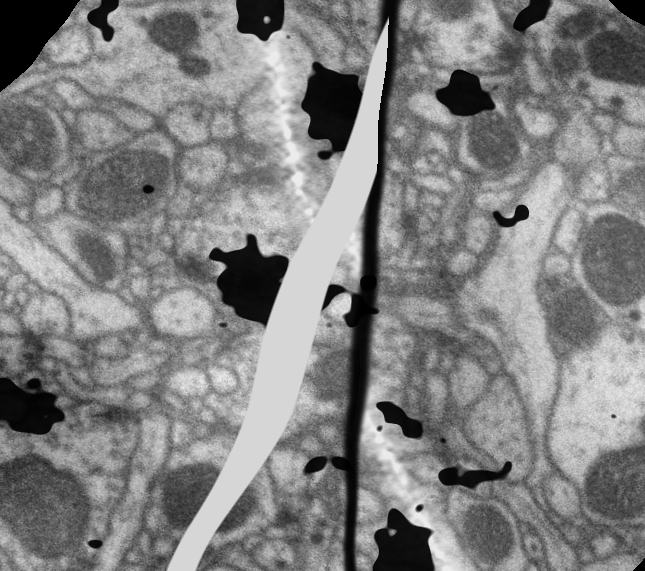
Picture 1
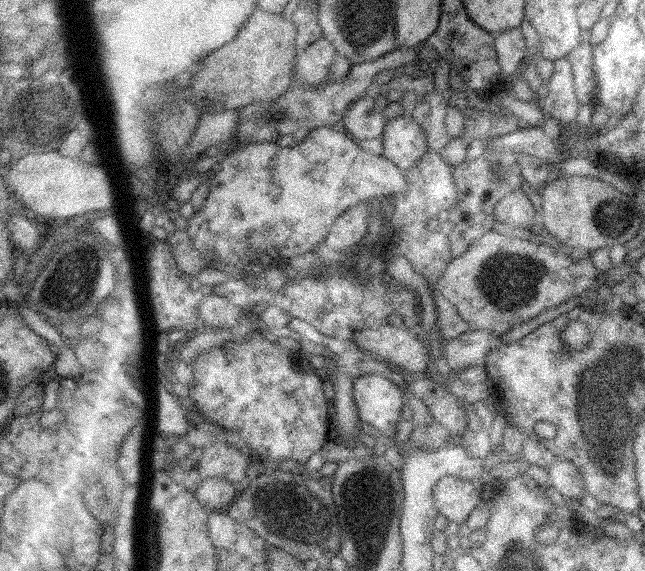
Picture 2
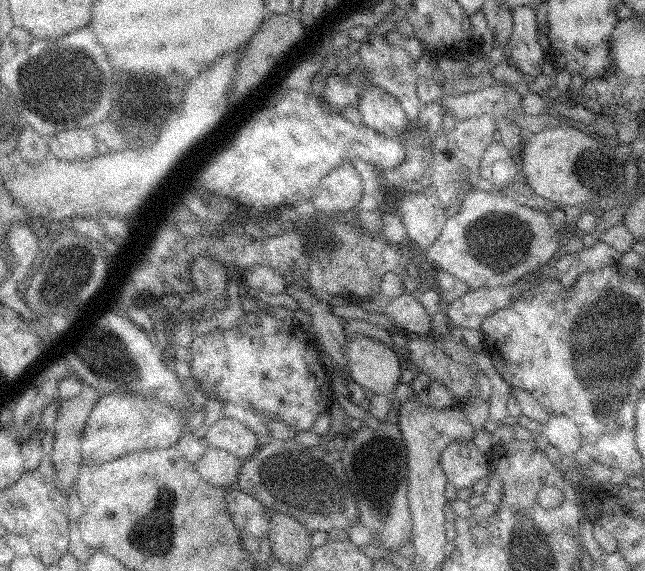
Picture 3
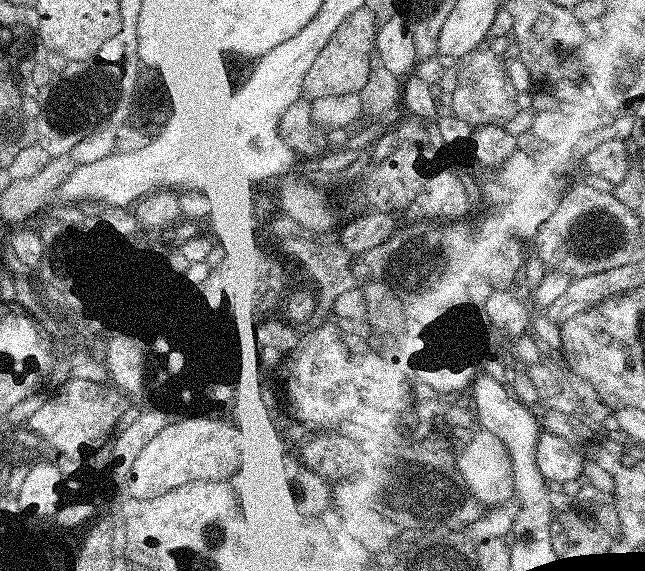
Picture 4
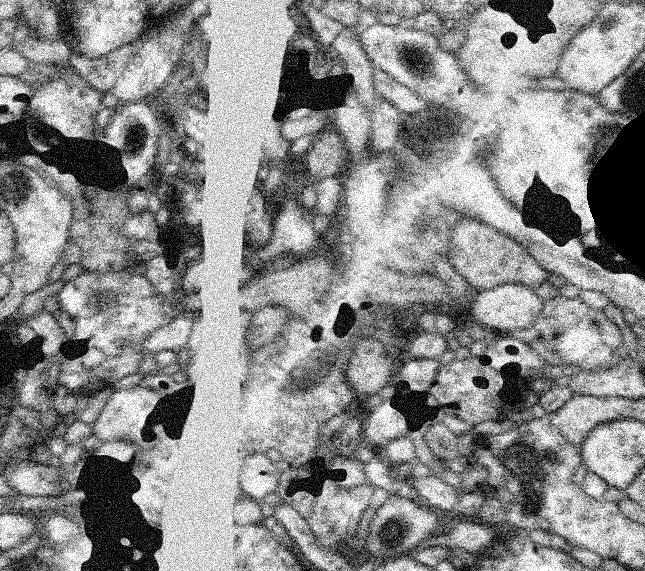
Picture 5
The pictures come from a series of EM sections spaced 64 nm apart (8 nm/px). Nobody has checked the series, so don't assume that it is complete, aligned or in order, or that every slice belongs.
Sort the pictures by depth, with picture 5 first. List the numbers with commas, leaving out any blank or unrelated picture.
5, 4, 1, 3, 2

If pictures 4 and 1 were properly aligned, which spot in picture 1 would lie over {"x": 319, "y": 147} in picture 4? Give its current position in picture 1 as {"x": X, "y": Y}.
{"x": 441, "y": 356}

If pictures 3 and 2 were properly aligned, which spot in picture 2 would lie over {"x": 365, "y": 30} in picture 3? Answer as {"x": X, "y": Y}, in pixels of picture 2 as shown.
{"x": 402, "y": 72}

